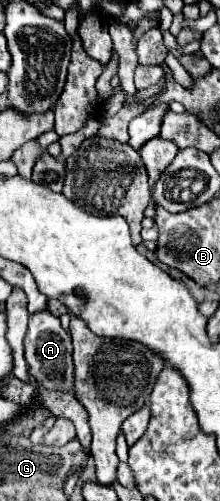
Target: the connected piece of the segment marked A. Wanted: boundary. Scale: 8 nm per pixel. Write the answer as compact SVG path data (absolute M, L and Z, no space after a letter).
M38 312L30 316L28 332L24 338L24 356L30 366L32 376L36 378L38 386L46 390L70 390L74 382L74 364L72 364L72 340L66 330L60 326L60 318L52 316L50 312Z

